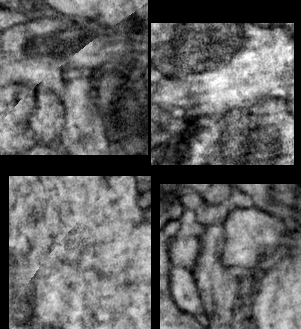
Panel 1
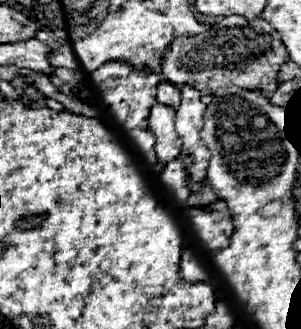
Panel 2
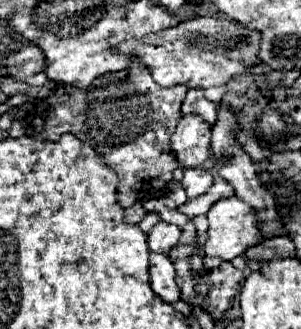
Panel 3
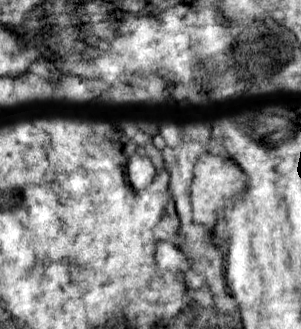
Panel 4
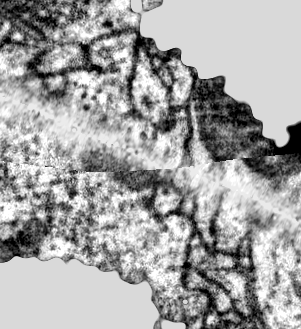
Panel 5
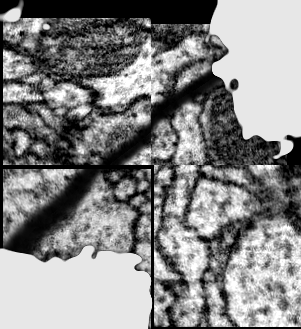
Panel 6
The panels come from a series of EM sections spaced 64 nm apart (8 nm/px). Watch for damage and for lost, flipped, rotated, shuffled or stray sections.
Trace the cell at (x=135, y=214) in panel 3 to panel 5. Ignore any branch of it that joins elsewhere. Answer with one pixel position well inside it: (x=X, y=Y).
(x=165, y=201)

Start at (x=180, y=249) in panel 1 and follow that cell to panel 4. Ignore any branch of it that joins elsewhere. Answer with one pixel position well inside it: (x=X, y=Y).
(x=168, y=230)

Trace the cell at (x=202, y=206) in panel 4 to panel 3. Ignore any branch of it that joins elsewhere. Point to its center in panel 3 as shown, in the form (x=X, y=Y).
(x=233, y=225)

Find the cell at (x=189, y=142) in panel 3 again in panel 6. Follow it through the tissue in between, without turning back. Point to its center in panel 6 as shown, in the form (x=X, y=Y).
(x=162, y=150)

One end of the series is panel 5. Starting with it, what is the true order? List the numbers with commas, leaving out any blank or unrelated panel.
5, 4, 2, 6, 1, 3

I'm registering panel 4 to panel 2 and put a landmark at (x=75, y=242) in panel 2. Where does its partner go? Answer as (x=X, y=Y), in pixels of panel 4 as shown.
(x=53, y=229)

